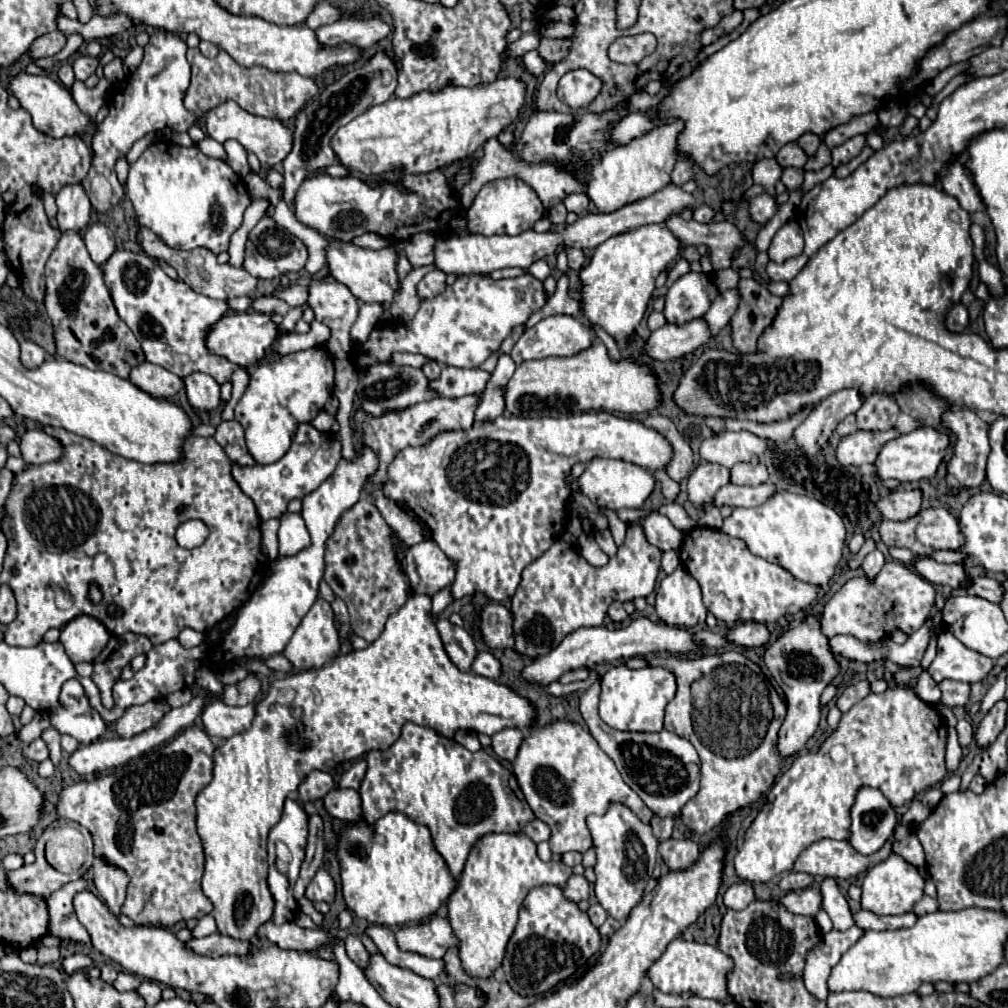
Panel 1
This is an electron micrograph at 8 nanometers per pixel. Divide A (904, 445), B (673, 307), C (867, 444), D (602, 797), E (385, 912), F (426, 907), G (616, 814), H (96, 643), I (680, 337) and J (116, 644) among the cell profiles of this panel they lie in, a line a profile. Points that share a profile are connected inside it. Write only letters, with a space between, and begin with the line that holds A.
A
B
C
D
E F
G
H
I
J

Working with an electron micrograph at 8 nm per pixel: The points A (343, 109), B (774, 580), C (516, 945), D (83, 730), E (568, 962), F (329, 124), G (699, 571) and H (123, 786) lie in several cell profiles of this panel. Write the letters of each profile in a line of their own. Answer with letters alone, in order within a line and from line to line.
A F
B G
C E
D
H

